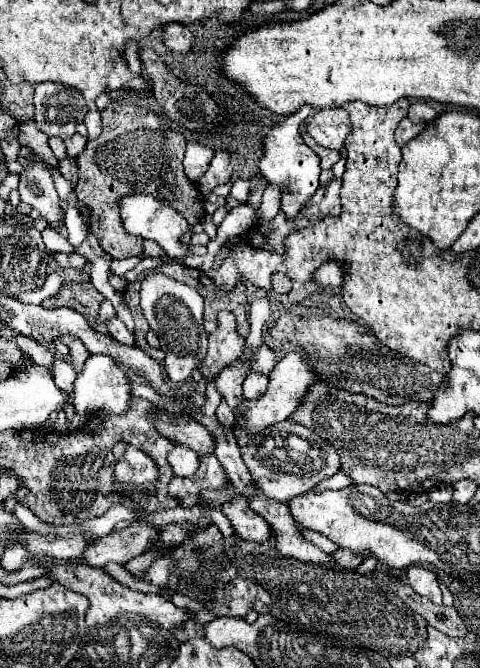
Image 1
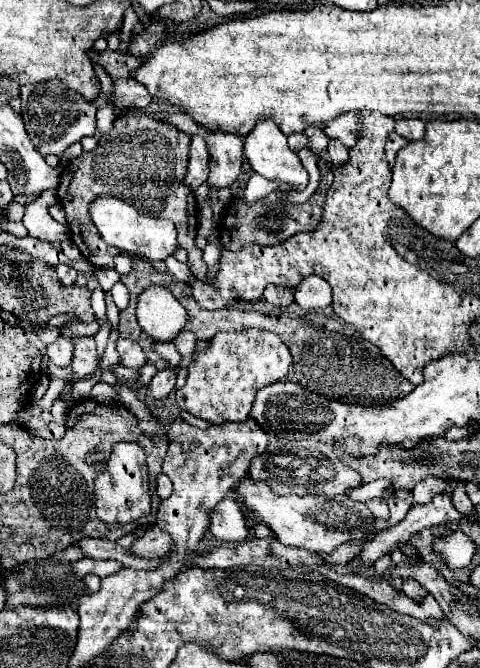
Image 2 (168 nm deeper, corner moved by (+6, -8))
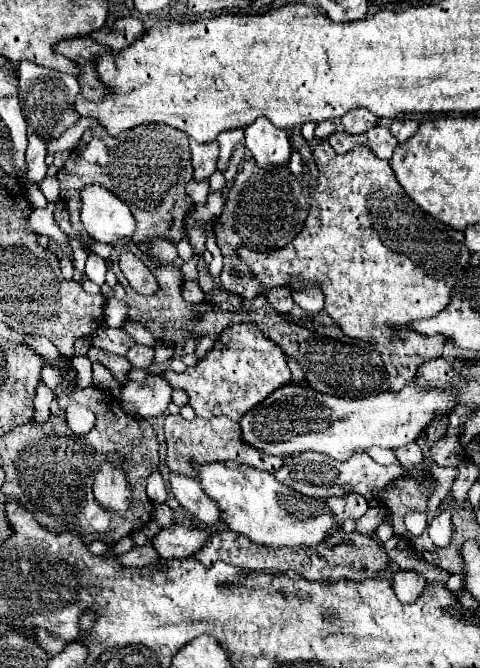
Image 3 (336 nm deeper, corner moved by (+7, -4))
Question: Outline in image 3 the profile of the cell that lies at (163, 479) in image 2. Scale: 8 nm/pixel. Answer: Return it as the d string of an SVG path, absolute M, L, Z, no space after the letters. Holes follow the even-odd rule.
M159 471L151 473L151 477L147 479L147 495L153 503L165 503L167 489L165 489L165 481L163 481Z

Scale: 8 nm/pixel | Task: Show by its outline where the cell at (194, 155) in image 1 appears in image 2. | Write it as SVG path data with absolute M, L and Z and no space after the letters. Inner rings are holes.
M192 135L192 143L190 143L190 159L188 159L188 173L184 177L184 185L188 189L196 189L200 187L206 179L208 179L208 149L202 137Z

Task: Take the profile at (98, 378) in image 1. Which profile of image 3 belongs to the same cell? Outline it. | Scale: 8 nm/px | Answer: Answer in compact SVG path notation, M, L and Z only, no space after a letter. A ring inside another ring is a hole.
M91 253L89 259L87 259L87 265L85 265L85 273L87 273L87 277L89 277L93 283L103 285L103 283L105 283L107 265L105 265L105 261L103 261L101 257L97 257L95 253Z

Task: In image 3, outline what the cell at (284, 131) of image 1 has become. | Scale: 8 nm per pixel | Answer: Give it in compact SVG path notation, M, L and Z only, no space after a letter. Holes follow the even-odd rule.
M265 117L245 127L245 145L253 153L259 167L289 163L291 145L287 131L271 125Z

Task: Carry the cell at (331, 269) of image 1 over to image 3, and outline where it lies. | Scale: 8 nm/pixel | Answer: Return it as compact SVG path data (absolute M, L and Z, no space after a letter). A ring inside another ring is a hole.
M303 289L303 291L293 291L293 301L309 311L309 313L319 313L323 311L323 293L319 289Z

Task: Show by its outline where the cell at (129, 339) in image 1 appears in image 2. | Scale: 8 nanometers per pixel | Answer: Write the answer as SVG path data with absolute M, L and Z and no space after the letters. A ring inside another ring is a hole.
M116 339L116 349L120 353L120 361L124 367L130 367L130 369L138 369L140 365L146 363L146 357L144 357L144 351L140 349L140 345L132 339Z

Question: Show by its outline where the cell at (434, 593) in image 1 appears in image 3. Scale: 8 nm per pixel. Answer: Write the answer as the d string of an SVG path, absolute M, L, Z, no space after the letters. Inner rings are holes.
M401 571L401 573L395 573L395 577L393 577L393 589L395 589L399 601L403 601L403 603L413 603L425 585L427 585L427 581L423 577L419 577L415 571Z

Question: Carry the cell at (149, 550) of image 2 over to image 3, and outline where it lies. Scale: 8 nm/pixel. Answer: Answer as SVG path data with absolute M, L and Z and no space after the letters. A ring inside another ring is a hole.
M171 525L169 529L159 531L159 535L153 539L153 545L161 559L185 559L201 551L209 537L211 533L205 529L185 529L181 525Z

